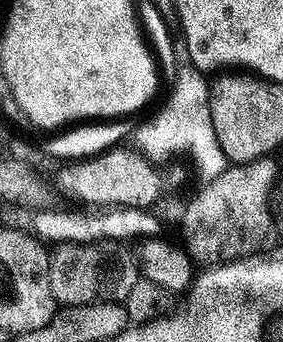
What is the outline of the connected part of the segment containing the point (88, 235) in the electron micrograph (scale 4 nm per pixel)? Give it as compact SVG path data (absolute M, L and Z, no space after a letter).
M102 207L100 209L77 209L81 211L29 211L25 215L26 232L32 233L36 238L49 245L62 243L100 243L102 241L126 241L125 239L137 239L136 241L149 241L161 231L161 223L149 209L140 207Z

